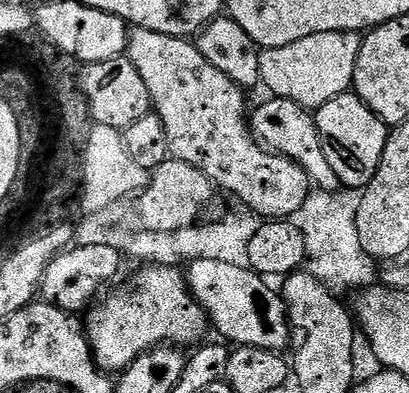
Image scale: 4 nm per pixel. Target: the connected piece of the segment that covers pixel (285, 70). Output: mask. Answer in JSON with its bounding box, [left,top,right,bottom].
[260,31,361,109]

